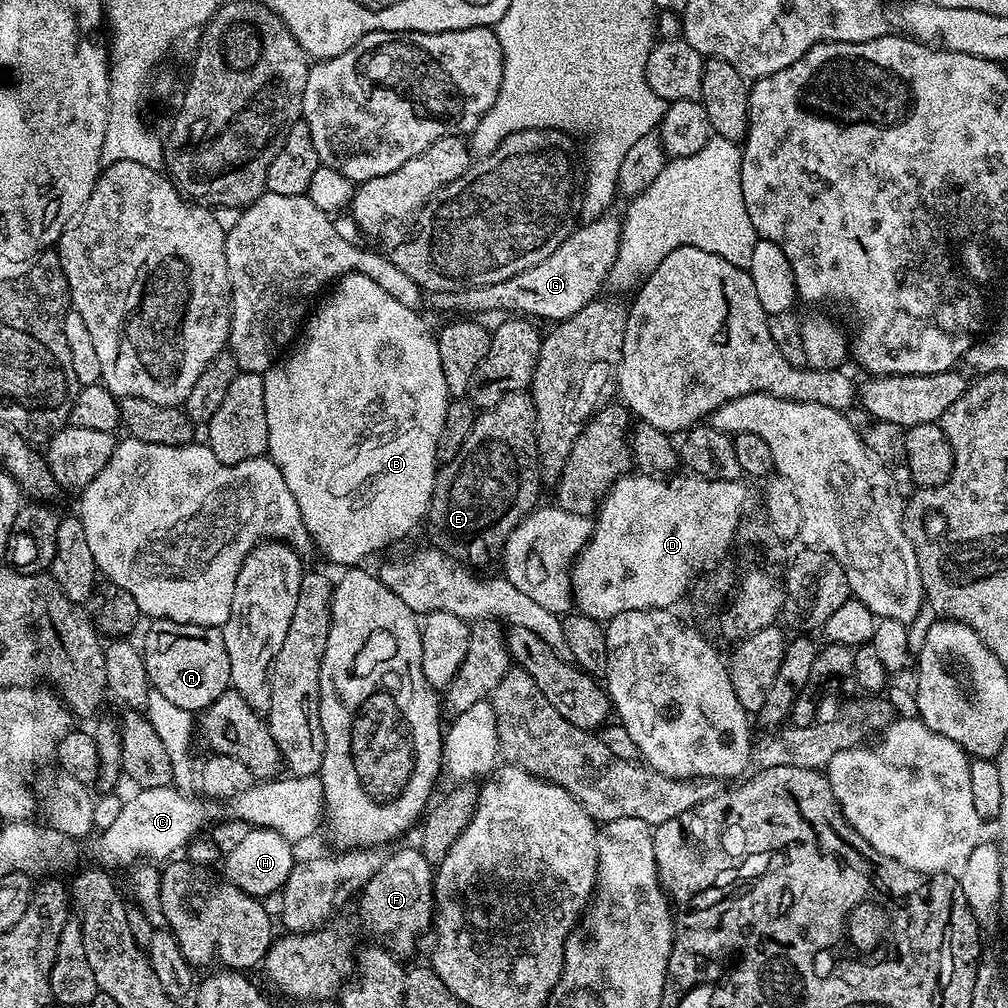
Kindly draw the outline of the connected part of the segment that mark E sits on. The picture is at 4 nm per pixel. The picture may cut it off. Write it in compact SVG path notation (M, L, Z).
M528 392L506 394L498 406L485 408L477 415L470 434L466 434L466 442L462 442L462 450L458 450L454 459L437 471L426 517L426 528L428 524L428 532L432 535L431 543L464 566L476 570L487 569L484 567L503 553L509 534L537 507L540 488L542 473L536 445L534 402Z

